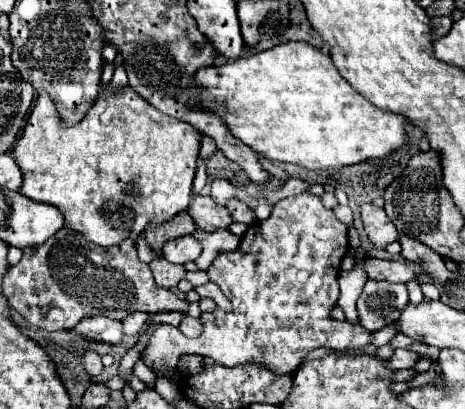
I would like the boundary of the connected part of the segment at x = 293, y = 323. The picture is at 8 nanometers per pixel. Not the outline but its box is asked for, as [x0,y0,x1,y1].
[141,192,371,378]

